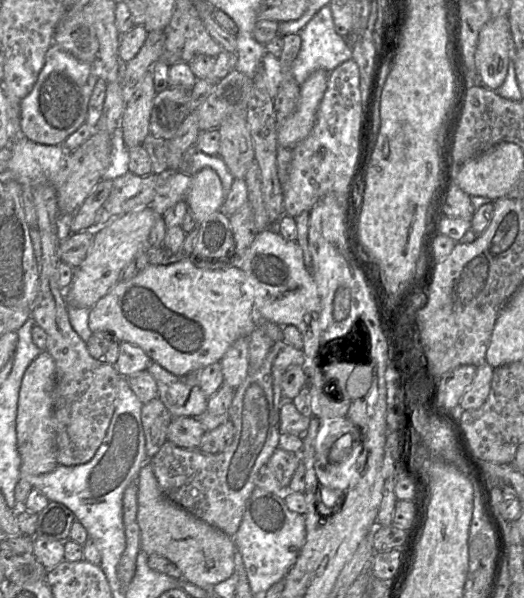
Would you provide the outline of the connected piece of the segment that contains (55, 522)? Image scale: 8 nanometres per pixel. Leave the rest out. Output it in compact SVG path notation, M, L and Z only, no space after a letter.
M49 501L48 505L38 513L35 536L65 542L69 539L75 520L75 515L65 505Z

